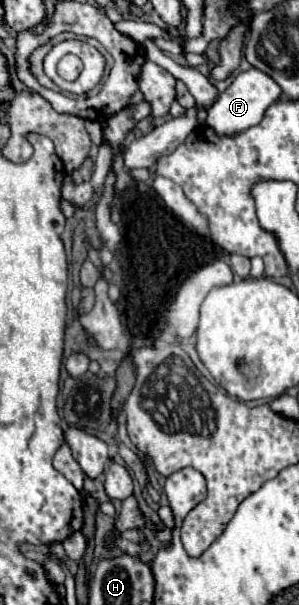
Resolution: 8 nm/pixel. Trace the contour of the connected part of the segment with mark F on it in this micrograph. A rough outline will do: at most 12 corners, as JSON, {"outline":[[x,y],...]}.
{"outline":[[257,69],[237,73],[207,111],[219,137],[263,119],[281,87]]}

